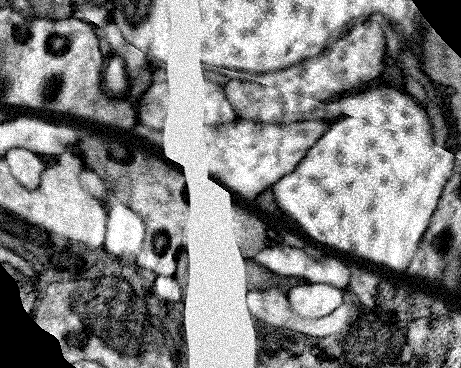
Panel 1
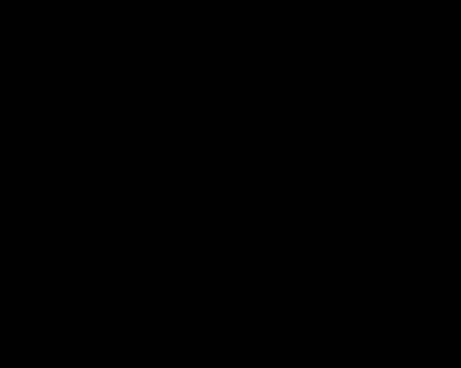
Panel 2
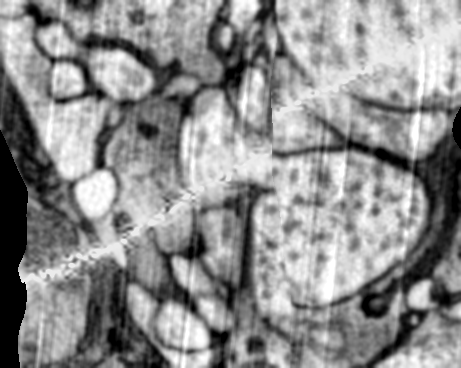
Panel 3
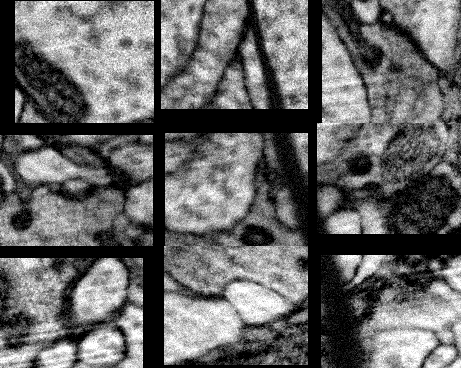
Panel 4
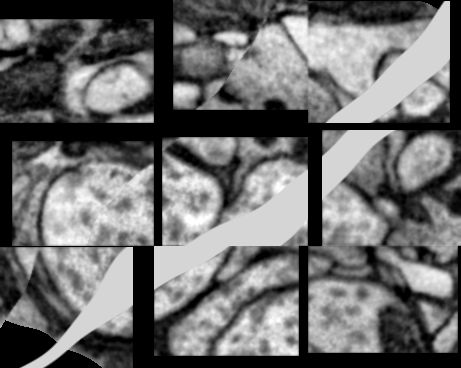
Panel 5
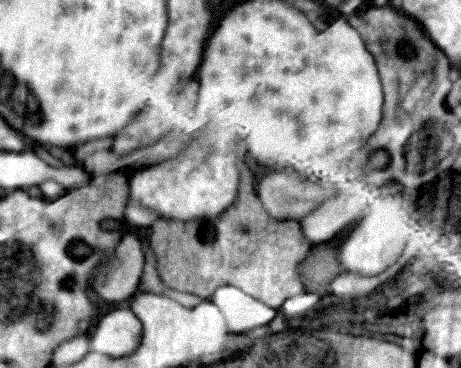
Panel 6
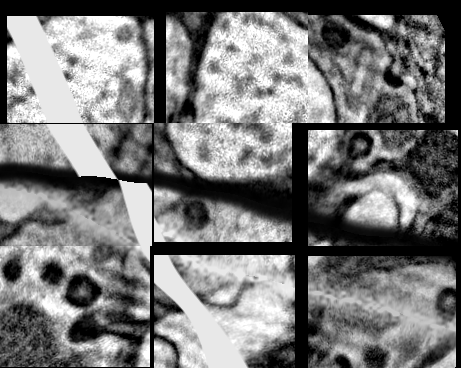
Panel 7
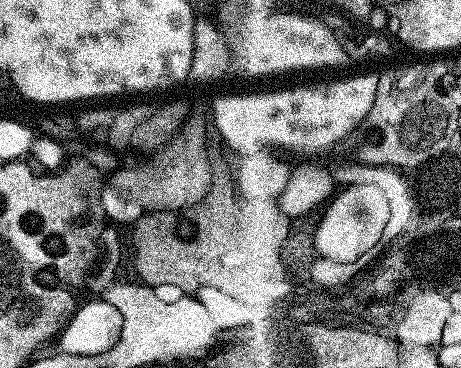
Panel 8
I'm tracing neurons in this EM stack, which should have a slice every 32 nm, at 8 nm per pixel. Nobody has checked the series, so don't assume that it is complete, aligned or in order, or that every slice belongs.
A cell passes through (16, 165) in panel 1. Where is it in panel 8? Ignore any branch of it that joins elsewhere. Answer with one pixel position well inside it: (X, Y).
(97, 325)

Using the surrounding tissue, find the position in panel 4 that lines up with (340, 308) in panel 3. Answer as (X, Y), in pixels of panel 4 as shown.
(372, 91)

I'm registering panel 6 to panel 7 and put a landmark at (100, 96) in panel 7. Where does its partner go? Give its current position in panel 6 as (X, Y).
(116, 39)

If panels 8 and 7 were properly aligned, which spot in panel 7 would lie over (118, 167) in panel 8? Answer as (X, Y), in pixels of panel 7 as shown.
(101, 194)

